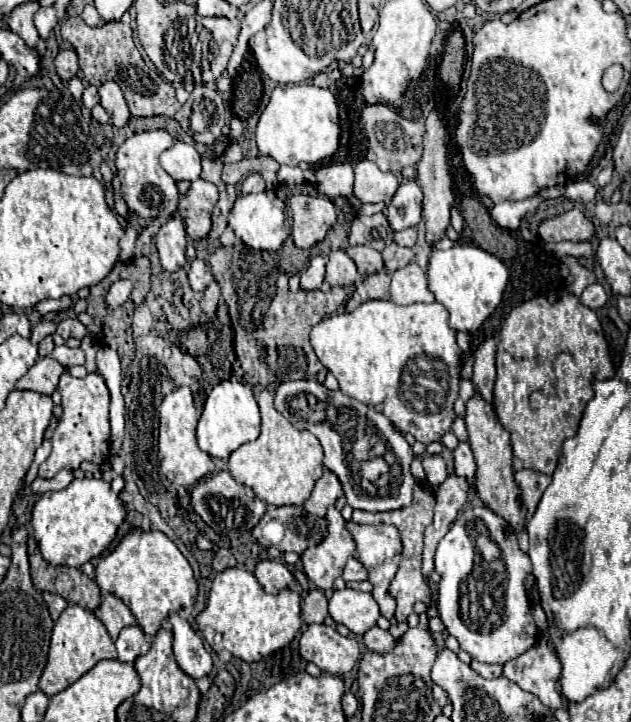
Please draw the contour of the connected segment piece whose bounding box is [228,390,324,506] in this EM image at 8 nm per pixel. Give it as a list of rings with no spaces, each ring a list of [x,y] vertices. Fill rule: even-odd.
[[[268,390],[258,392],[256,396],[260,414],[262,414],[262,432],[254,442],[242,444],[230,454],[228,470],[238,484],[250,486],[254,494],[272,506],[286,504],[304,504],[310,498],[310,492],[316,480],[322,478],[322,446],[306,430],[298,430],[274,408],[274,394]]]

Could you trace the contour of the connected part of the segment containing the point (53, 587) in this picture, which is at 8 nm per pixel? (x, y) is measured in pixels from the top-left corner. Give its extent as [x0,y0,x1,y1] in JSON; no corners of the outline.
[28,538,102,610]

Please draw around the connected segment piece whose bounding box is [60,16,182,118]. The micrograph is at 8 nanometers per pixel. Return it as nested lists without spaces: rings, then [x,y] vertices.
[[[70,16],[62,22],[62,38],[70,42],[80,58],[80,70],[88,84],[100,86],[106,80],[116,80],[126,96],[132,116],[174,116],[182,104],[176,100],[174,88],[170,82],[164,82],[162,76],[140,56],[134,46],[132,28],[124,22],[106,22],[104,26],[88,26],[80,16]]]

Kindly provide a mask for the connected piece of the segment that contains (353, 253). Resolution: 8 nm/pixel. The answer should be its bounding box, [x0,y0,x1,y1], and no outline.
[346,246,384,276]

